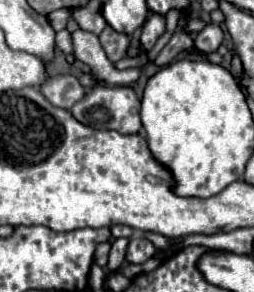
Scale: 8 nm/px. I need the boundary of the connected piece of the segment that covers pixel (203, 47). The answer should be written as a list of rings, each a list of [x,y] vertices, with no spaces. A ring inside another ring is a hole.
[[[210,23],[204,31],[200,31],[200,33],[196,35],[194,47],[200,49],[200,51],[204,51],[204,53],[212,53],[212,51],[216,51],[216,49],[220,47],[222,39],[224,39],[224,33],[222,33],[220,25]]]

